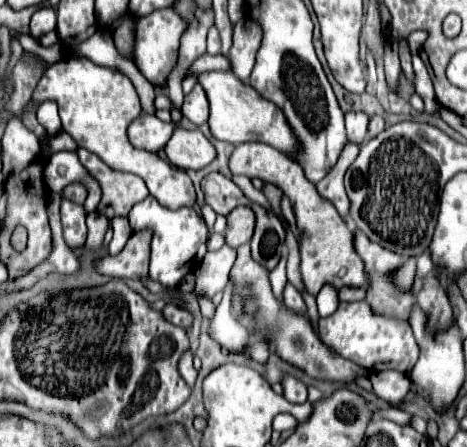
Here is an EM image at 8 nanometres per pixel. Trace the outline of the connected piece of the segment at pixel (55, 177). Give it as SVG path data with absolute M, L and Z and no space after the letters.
M60 151L54 153L54 157L48 161L48 167L44 171L46 187L54 193L62 193L62 189L70 183L84 183L88 189L88 197L84 203L86 211L96 211L102 195L100 195L100 183L88 175L88 169L78 161L76 151Z

